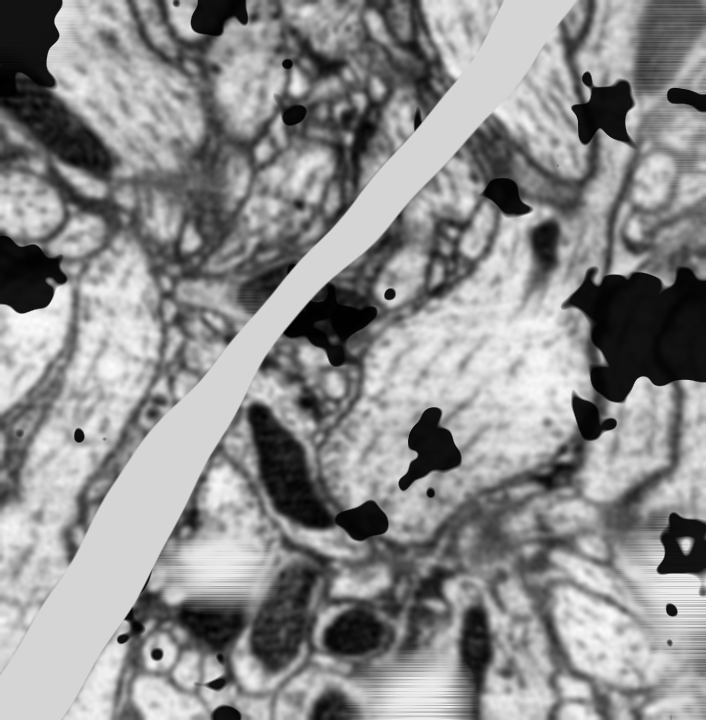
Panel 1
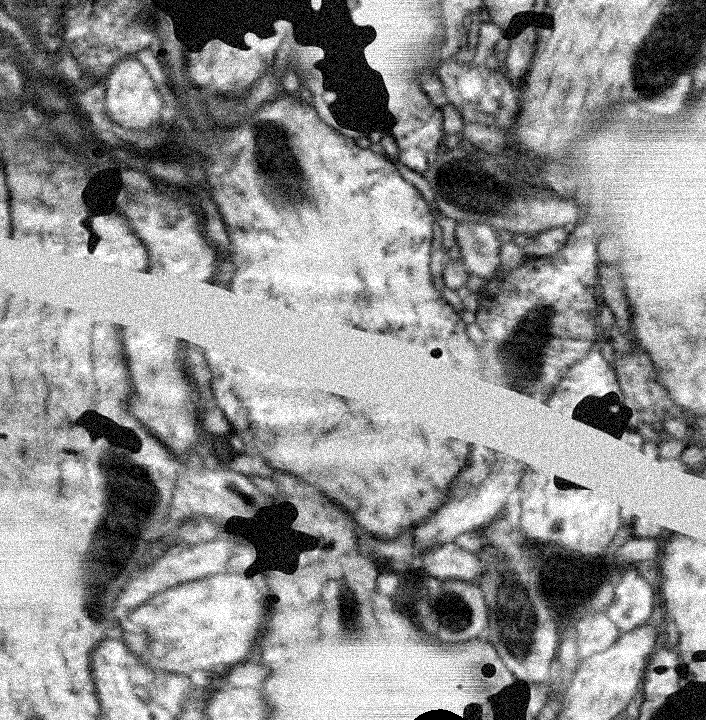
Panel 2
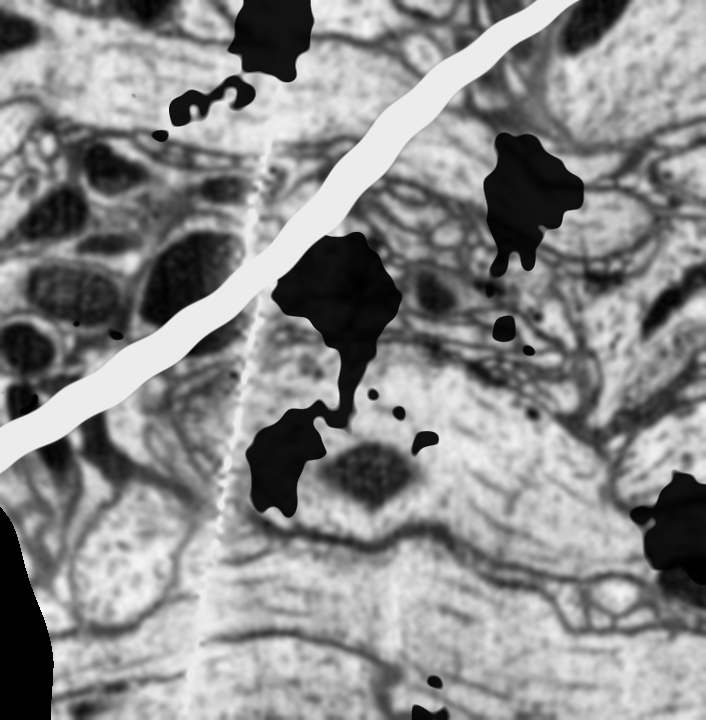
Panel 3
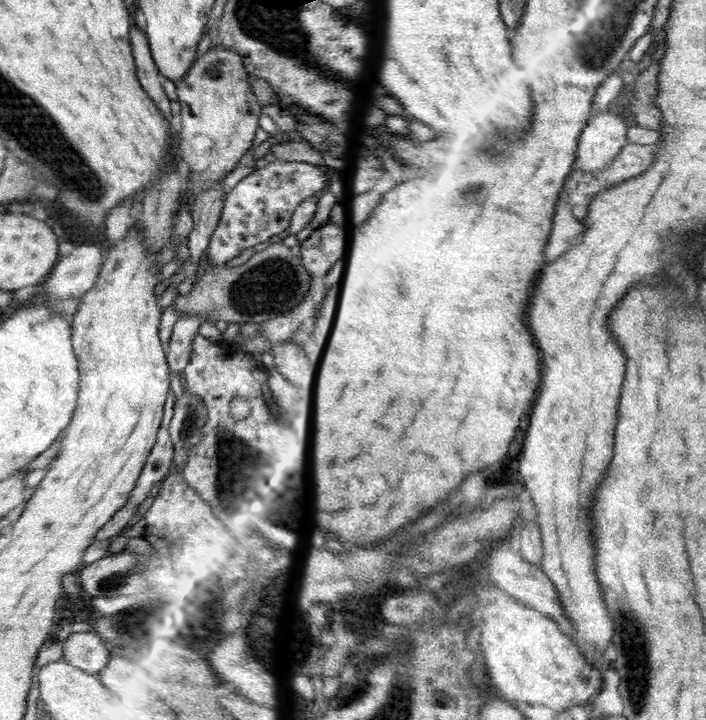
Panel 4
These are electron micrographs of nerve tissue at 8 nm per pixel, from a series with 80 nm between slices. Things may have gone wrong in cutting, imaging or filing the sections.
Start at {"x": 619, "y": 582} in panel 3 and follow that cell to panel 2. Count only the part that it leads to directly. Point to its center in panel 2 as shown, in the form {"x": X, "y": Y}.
{"x": 134, "y": 101}

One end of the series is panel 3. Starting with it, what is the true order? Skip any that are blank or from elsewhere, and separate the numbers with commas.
3, 4, 1, 2

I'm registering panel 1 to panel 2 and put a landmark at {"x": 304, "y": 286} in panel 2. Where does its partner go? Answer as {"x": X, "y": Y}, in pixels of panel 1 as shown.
{"x": 514, "y": 391}

